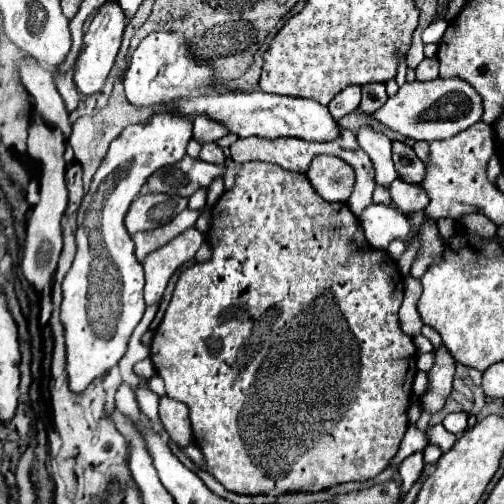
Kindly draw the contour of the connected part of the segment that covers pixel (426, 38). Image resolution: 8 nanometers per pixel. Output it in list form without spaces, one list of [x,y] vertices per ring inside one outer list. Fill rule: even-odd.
[[[438,19],[429,25],[422,34],[422,40],[425,44],[438,44],[448,28],[449,22],[445,19]]]

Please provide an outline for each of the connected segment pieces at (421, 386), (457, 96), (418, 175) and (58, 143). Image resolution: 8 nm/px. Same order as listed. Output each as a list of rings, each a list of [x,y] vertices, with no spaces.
[[[418,371],[414,383],[413,393],[417,398],[421,397],[428,389],[428,373],[424,371]]]
[[[437,78],[431,82],[405,82],[399,92],[385,102],[375,114],[381,124],[413,140],[445,140],[451,138],[483,116],[483,98],[479,92],[461,78]]]
[[[393,142],[393,162],[395,170],[401,180],[409,184],[419,184],[425,176],[425,164],[417,158],[411,146],[405,146],[403,142]]]
[[[31,122],[29,128],[29,140],[27,140],[27,150],[29,156],[39,162],[41,166],[41,200],[31,212],[27,214],[27,240],[23,248],[23,258],[21,258],[21,270],[23,276],[35,286],[35,290],[41,294],[45,286],[51,282],[55,268],[57,268],[57,258],[61,254],[61,216],[67,206],[67,188],[65,188],[65,138],[61,136],[59,130],[51,130],[49,126],[41,122]]]

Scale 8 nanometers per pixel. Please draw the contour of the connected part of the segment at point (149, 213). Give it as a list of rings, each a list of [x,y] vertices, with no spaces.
[[[145,194],[137,196],[127,212],[125,226],[129,234],[141,230],[153,230],[167,220],[175,218],[179,212],[187,208],[187,198],[169,196],[169,194]]]

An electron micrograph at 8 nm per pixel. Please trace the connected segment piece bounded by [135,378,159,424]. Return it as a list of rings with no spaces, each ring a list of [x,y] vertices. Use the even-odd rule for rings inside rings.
[[[141,378],[141,384],[139,388],[135,390],[135,396],[137,396],[137,402],[139,402],[139,408],[141,412],[153,422],[153,424],[159,424],[159,416],[157,416],[157,394],[149,390],[147,386],[147,378]]]

